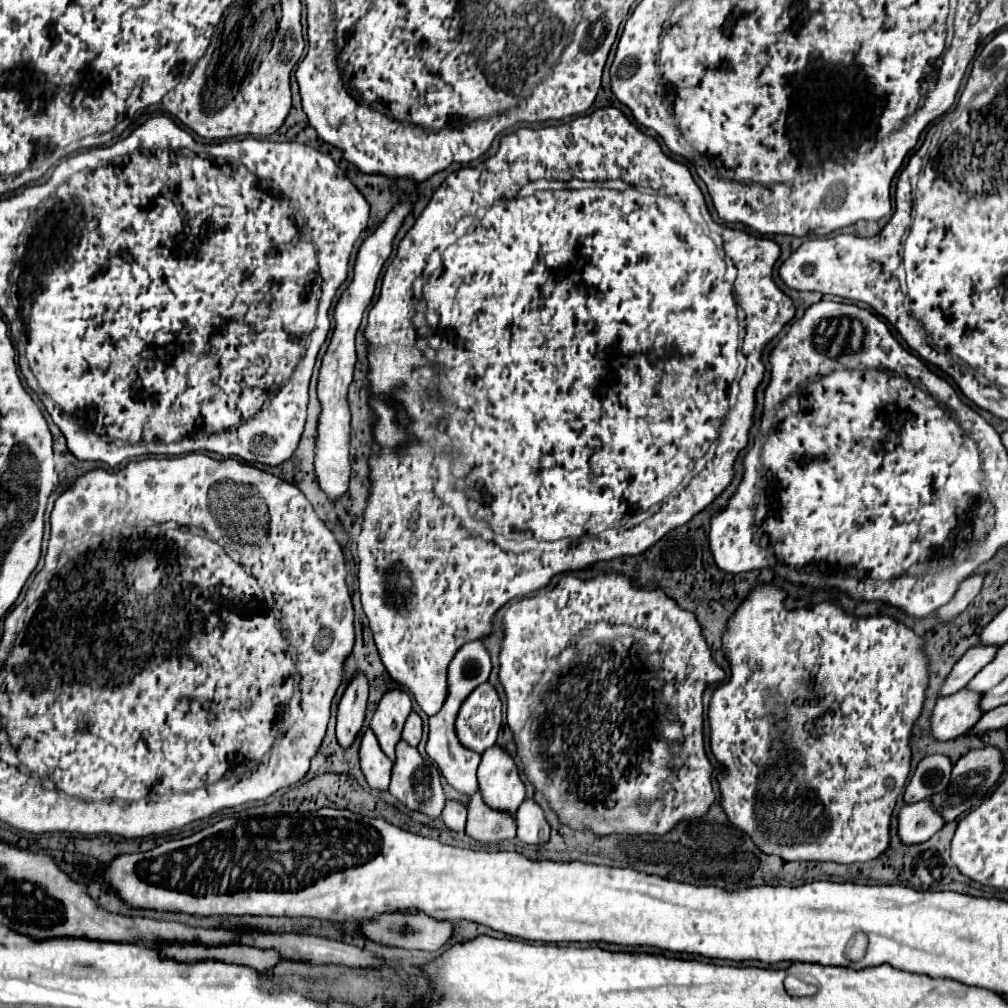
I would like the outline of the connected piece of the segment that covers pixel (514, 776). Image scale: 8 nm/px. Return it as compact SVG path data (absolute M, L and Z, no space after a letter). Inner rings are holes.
M496 745L490 747L488 753L482 753L478 767L478 785L482 799L490 809L508 813L512 817L526 799L518 767L514 765L512 757Z

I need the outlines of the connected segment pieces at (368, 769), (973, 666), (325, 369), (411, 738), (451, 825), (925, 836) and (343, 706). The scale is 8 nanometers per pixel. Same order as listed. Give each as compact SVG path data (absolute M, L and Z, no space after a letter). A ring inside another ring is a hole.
M370 729L364 733L362 743L360 743L360 765L362 765L362 773L370 789L388 791L390 775L392 775L392 761L382 753Z
M976 645L966 655L962 655L962 659L956 661L956 665L948 673L946 681L942 683L940 697L948 697L948 695L956 693L958 689L962 689L962 685L966 685L986 663L990 663L994 659L994 653L996 653L996 647Z
M414 195L404 197L402 203L398 207L394 207L394 211L386 217L386 221L370 237L364 239L364 243L358 251L358 257L356 257L356 277L352 279L348 289L342 293L342 297L334 309L336 327L334 327L334 335L328 345L328 351L322 359L320 379L318 379L318 399L322 403L322 413L320 413L320 423L318 423L316 461L314 461L318 485L320 485L320 489L326 491L326 495L332 501L336 501L340 495L344 495L348 491L348 481L350 481L350 459L348 459L350 409L348 409L348 401L346 401L346 391L348 391L348 385L352 383L352 373L354 373L354 363L356 363L356 353L354 353L356 331L360 327L366 307L372 301L380 269L392 253L392 239L394 239L396 231L400 229L404 217L410 213L412 203L414 203Z
M410 713L406 725L404 725L404 731L402 731L402 739L412 745L412 747L418 747L420 739L422 739L422 719L418 717L418 713Z
M446 801L446 807L442 811L442 821L450 831L462 835L466 827L466 807L458 801Z
M928 801L904 805L898 813L898 837L904 845L918 845L928 841L936 831L944 827L938 813L930 809Z
M356 675L338 703L336 735L338 735L338 743L344 749L348 749L356 741L364 725L366 701L368 701L368 681L364 675Z

